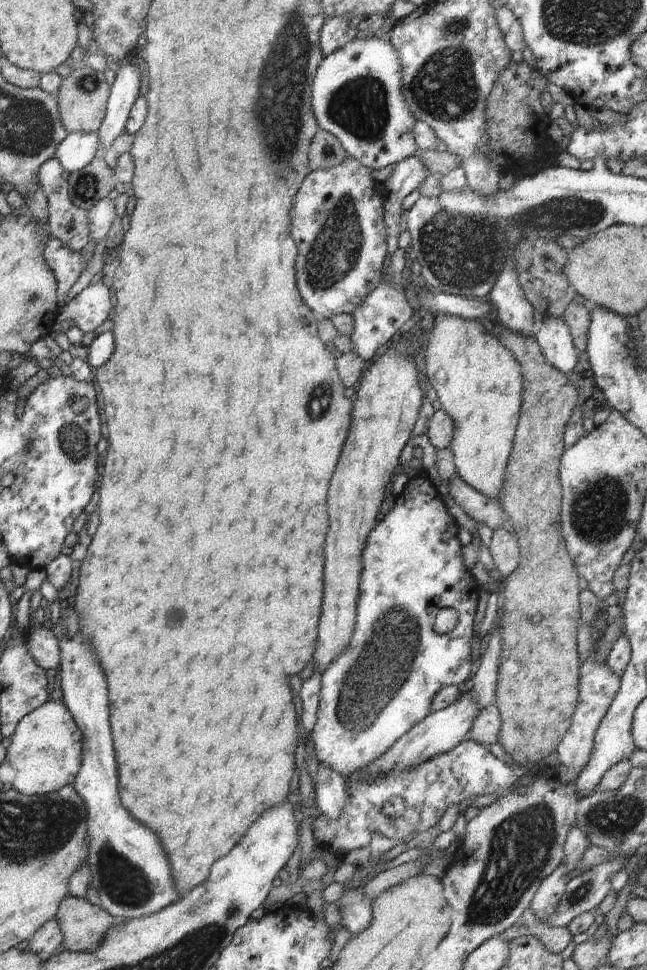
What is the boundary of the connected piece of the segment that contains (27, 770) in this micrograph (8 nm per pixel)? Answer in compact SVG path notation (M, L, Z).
M46 701L24 716L10 737L5 762L16 772L14 790L26 796L42 796L73 785L82 766L83 750L82 732L66 705Z

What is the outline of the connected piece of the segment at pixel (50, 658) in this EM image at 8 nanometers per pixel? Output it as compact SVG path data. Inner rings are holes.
M46 627L38 628L38 630L28 629L26 648L35 660L45 671L54 669L60 664L61 652L58 646L56 636Z

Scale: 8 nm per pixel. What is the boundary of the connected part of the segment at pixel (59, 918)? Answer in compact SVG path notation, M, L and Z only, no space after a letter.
M70 895L59 904L55 919L64 936L64 948L70 952L94 952L102 944L108 928L122 920L86 899Z

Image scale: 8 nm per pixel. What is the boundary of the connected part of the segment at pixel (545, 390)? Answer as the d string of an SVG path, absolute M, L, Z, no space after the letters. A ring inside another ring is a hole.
M495 321L494 332L498 335L498 340L517 358L524 378L519 423L504 472L502 492L498 496L499 505L509 518L506 522L507 527L515 534L520 547L520 564L506 577L506 582L500 590L499 631L502 648L494 704L500 711L502 719L497 742L518 766L526 766L556 752L556 748L570 728L572 722L570 716L576 712L579 699L581 660L576 649L576 636L581 625L579 602L581 590L578 585L579 574L568 554L559 520L563 497L560 486L560 459L565 449L563 436L573 408L577 407L578 394L566 373L554 368L544 358L534 334L524 338L501 326L498 321Z

